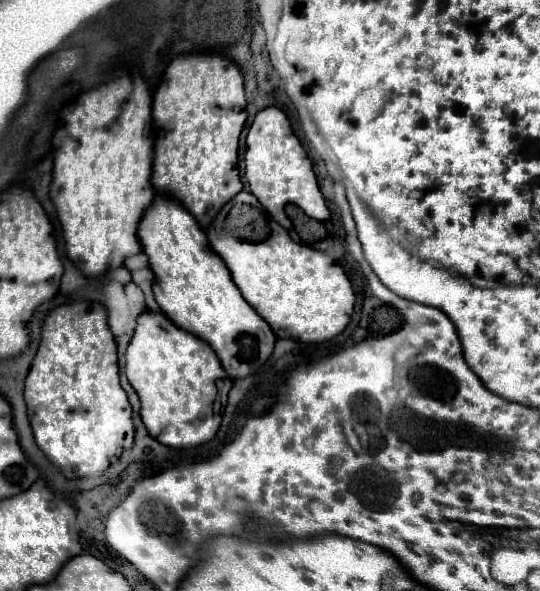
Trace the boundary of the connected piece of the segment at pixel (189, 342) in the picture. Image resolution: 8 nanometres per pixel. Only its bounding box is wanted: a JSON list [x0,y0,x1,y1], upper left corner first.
[126,310,232,448]

